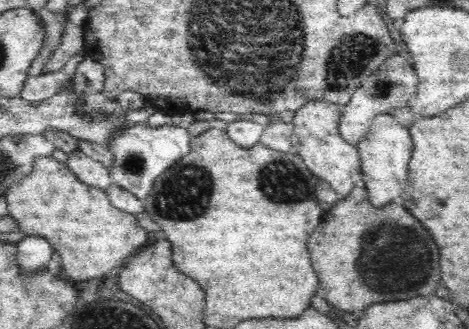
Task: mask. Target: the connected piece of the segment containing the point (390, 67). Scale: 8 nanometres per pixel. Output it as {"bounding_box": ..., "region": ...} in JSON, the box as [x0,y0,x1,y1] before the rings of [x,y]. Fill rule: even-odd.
{"bounding_box":[339,56,418,146],"region":[[[402,56],[388,58],[382,64],[382,68],[378,70],[378,74],[364,79],[359,86],[360,90],[356,90],[356,94],[352,95],[350,102],[341,107],[342,116],[339,123],[341,137],[346,142],[357,146],[368,134],[375,116],[398,112],[398,110],[402,110],[402,112],[410,110],[410,108],[406,108],[406,102],[409,102],[412,94],[416,92],[416,84],[418,84],[416,71],[412,70],[412,65],[408,64],[408,61],[404,60]]]}

